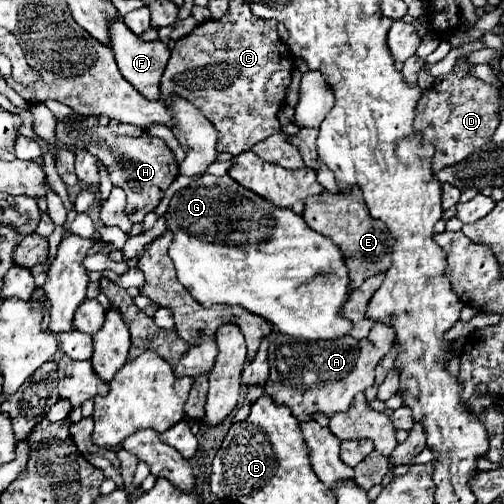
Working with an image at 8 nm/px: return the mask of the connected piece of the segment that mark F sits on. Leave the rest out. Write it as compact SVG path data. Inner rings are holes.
M115 21L111 25L111 49L115 53L115 61L121 69L121 75L145 97L151 101L159 101L159 81L165 71L165 65L169 61L169 47L163 41L143 41L141 37L135 37L129 27L125 27L123 21Z

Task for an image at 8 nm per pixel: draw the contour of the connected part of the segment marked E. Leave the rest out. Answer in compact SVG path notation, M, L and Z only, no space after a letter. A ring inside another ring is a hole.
M353 189L349 195L343 195L343 193L331 195L331 193L323 191L321 195L305 199L303 219L317 233L331 237L337 243L337 247L341 249L345 265L349 269L349 279L351 279L349 289L357 289L365 279L385 273L389 269L391 249L393 249L395 239L391 237L385 223L381 223L369 215L359 189Z

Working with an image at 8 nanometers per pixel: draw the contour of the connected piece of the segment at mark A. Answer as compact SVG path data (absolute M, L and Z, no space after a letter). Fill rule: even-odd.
M375 323L363 341L305 341L275 331L269 337L271 375L265 383L265 393L273 397L277 405L289 407L299 423L315 419L317 413L331 417L333 413L347 411L353 397L373 385L375 367L391 349L393 339L395 335L391 335L391 329L383 327L383 323Z

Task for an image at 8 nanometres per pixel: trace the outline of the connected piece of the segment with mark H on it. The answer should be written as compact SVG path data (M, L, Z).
M73 113L69 119L57 121L55 137L59 147L65 147L69 151L87 149L91 155L97 157L97 161L105 165L105 169L109 171L111 183L115 187L121 187L127 193L127 215L133 223L141 223L145 215L159 205L167 187L175 181L179 173L179 163L163 139L153 137L147 131L143 131L141 137L115 135L105 125L101 125L99 119L93 115L85 117L85 115Z

